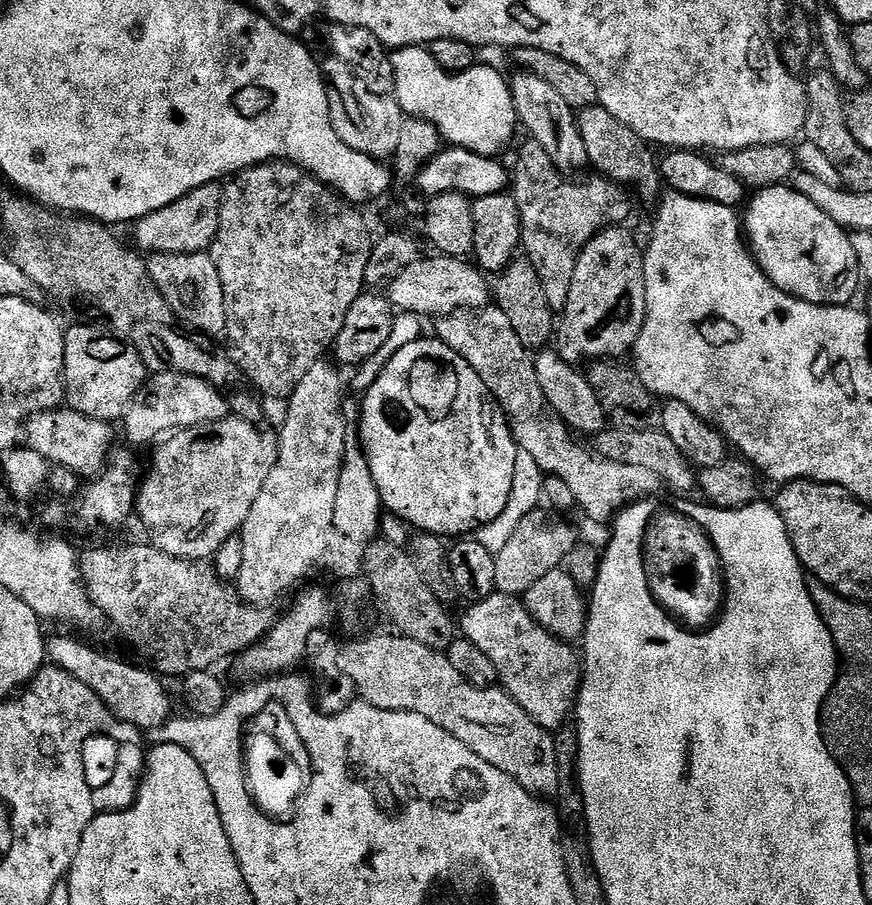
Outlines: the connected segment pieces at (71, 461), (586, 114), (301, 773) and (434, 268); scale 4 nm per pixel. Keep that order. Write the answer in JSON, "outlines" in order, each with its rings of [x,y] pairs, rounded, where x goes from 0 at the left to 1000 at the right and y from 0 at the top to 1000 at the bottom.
{"outlines":[[[[70,449],[33,464],[25,475],[25,484],[29,494],[53,506],[56,514],[79,517],[92,528],[106,528],[120,520],[119,512],[128,495],[128,473],[123,464],[109,464],[84,451]]],[[[687,117],[664,120],[661,138],[667,148],[667,158],[672,160],[675,182],[685,186],[689,196],[712,206],[726,203],[741,220],[751,222],[759,209],[758,182],[747,172],[744,160],[727,144],[722,144],[700,122]]],[[[336,808],[329,813],[326,809],[298,809],[287,824],[290,829],[296,829],[296,833],[286,833],[283,828],[279,831],[284,844],[282,855],[291,884],[314,899],[330,897],[335,888],[333,884],[337,884],[351,862],[358,862],[357,848],[351,846],[354,839],[346,811]]],[[[508,281],[497,284],[497,287],[486,285],[468,294],[448,310],[450,320],[443,327],[451,341],[459,344],[460,340],[461,344],[474,345],[477,349],[508,351],[540,347],[561,339],[567,323],[562,317],[561,306],[545,291]]]]}

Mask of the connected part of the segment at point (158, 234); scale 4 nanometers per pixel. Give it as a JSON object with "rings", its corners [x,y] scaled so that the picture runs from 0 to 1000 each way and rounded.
{"rings":[[[251,202],[237,203],[204,219],[204,223],[165,240],[155,249],[157,270],[155,273],[165,281],[187,281],[189,283],[239,278],[242,275],[243,266],[250,259],[253,220],[255,208]]]}

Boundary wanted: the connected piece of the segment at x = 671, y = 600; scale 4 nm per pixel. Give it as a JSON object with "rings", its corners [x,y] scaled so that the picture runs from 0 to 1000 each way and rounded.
{"rings":[[[802,556],[780,557],[776,561],[752,561],[741,581],[739,591],[739,629],[741,652],[750,661],[755,672],[768,687],[778,687],[775,699],[800,701],[803,708],[810,705],[810,692],[819,687],[826,676],[830,639],[836,636],[835,619],[817,592],[812,579],[798,575]]]}

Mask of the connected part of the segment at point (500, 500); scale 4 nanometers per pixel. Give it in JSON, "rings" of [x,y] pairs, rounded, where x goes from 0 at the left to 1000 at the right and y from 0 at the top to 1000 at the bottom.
{"rings":[[[502,373],[495,376],[472,376],[463,380],[445,398],[445,403],[436,411],[436,417],[422,429],[417,438],[417,448],[413,451],[413,483],[419,505],[423,510],[424,523],[428,524],[429,534],[433,539],[433,546],[439,560],[446,567],[461,572],[474,585],[486,590],[494,590],[506,594],[528,594],[533,590],[545,589],[560,580],[580,564],[580,557],[585,555],[585,544],[589,537],[589,510],[592,509],[592,486],[578,460],[578,454],[571,450],[569,442],[557,431],[553,418],[544,413],[540,404],[516,382],[511,382]]]}

